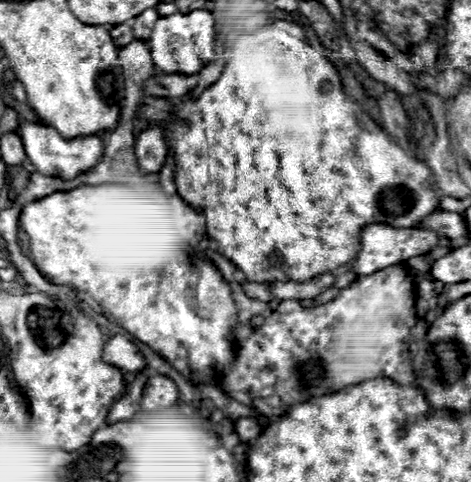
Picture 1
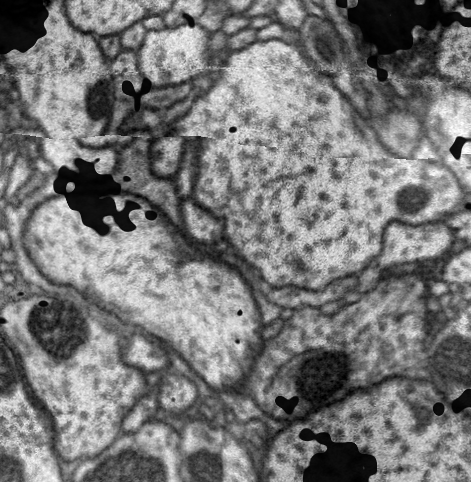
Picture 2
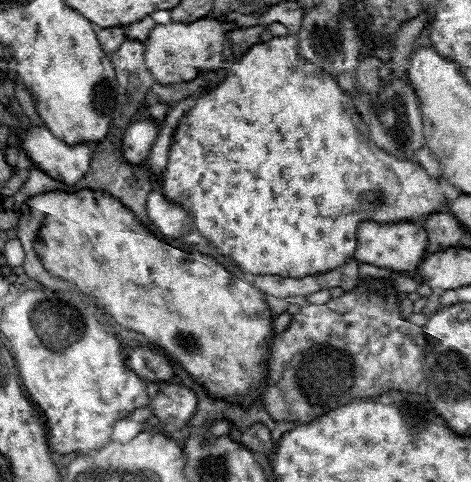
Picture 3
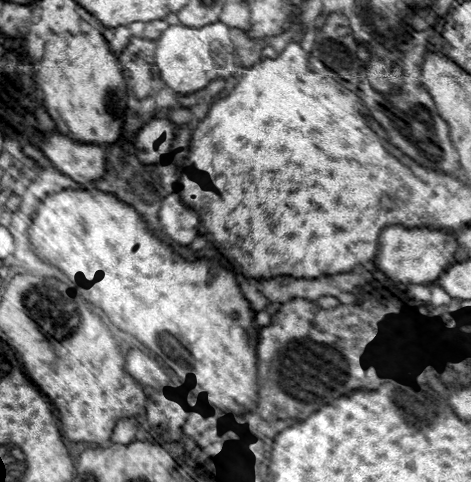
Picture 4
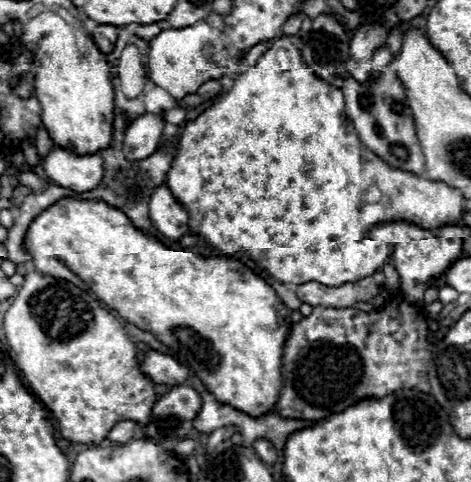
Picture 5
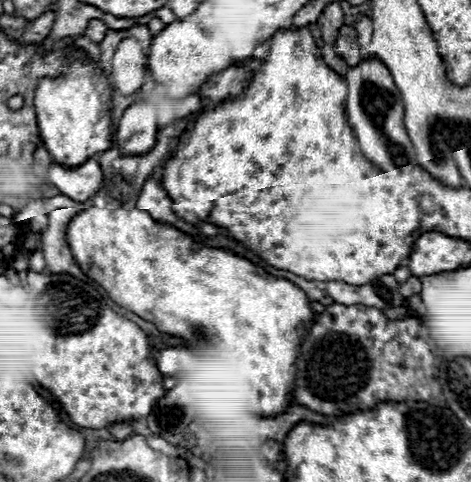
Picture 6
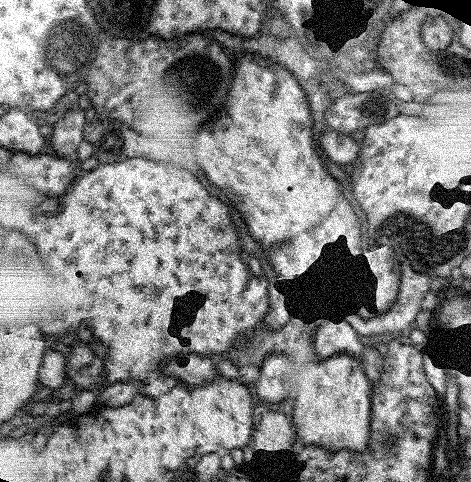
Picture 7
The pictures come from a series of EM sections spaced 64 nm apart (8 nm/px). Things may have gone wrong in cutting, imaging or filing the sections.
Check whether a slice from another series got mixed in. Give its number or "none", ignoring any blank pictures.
none

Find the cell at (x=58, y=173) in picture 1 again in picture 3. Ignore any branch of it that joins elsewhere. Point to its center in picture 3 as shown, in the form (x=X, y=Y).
(x=69, y=164)

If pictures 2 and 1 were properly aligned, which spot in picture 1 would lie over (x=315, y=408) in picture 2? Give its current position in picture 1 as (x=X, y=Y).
(x=305, y=407)

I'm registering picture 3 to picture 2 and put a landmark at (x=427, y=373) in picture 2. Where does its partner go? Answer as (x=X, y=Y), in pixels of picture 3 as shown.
(x=421, y=388)

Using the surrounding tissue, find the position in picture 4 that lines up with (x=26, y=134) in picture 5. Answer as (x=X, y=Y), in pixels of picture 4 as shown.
(x=34, y=127)

